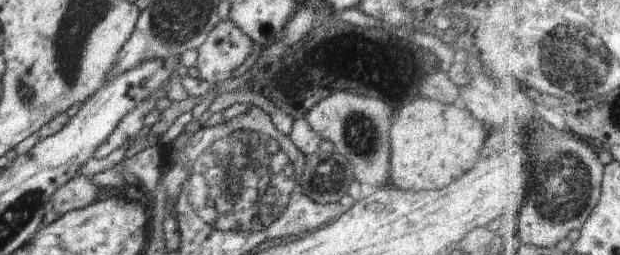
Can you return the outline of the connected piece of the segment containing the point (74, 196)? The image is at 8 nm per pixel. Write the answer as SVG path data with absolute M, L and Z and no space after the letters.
M78 175L52 195L49 209L62 216L67 212L87 207L99 195L99 186L90 177Z

